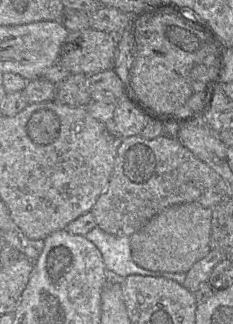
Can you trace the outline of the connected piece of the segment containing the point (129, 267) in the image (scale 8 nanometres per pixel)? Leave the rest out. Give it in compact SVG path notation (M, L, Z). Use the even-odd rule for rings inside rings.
M95 227L84 235L101 252L104 264L111 278L124 279L129 275L158 276L183 285L186 273L151 271L139 267L131 257L129 236L115 236Z

